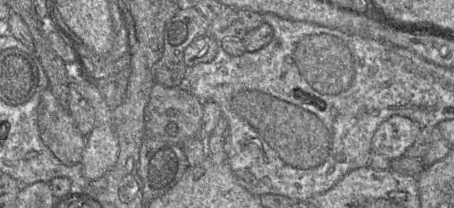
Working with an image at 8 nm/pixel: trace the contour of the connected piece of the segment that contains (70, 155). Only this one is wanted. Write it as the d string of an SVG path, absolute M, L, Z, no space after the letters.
M48 86L42 88L39 94L37 122L42 141L64 165L81 162L86 137L80 133L68 109L59 103Z

